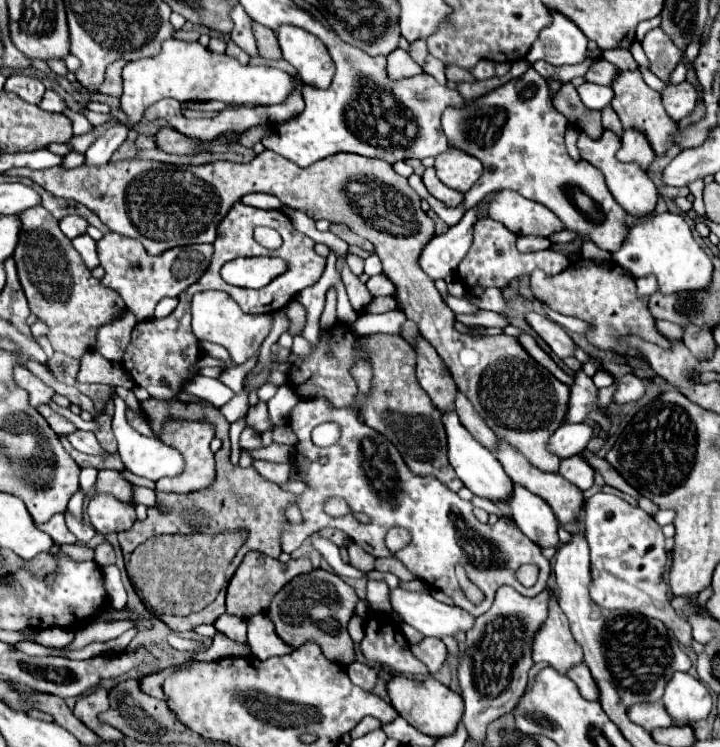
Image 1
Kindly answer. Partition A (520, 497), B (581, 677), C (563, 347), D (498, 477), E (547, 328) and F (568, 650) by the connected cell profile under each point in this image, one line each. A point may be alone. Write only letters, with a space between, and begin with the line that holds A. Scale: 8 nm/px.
A
B
C E
D
F

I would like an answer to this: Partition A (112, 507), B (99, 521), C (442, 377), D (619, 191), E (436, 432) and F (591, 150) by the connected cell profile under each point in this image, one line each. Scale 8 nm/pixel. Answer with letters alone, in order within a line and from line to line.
A B
C
D F
E

